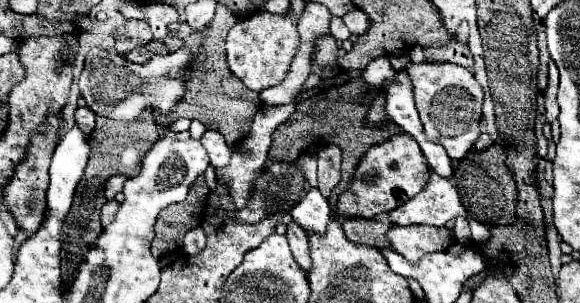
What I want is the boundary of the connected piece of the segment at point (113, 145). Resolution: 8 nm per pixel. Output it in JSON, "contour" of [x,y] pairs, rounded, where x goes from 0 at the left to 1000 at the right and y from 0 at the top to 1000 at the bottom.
{"contour":[[[169,383],[166,422],[155,442],[155,528],[148,548],[148,568],[141,594],[134,601],[131,647],[124,693],[114,719],[114,739],[107,746],[107,884],[110,884],[110,924],[124,924],[131,904],[134,878],[145,865],[148,832],[162,812],[162,792],[176,766],[172,746],[172,686],[179,680],[179,601],[193,574],[217,574],[217,581],[234,581],[241,568],[245,521],[252,515],[252,495],[262,488],[262,475],[276,455],[272,449],[272,409],[266,396],[238,396],[238,403],[200,403],[193,389]]]}

